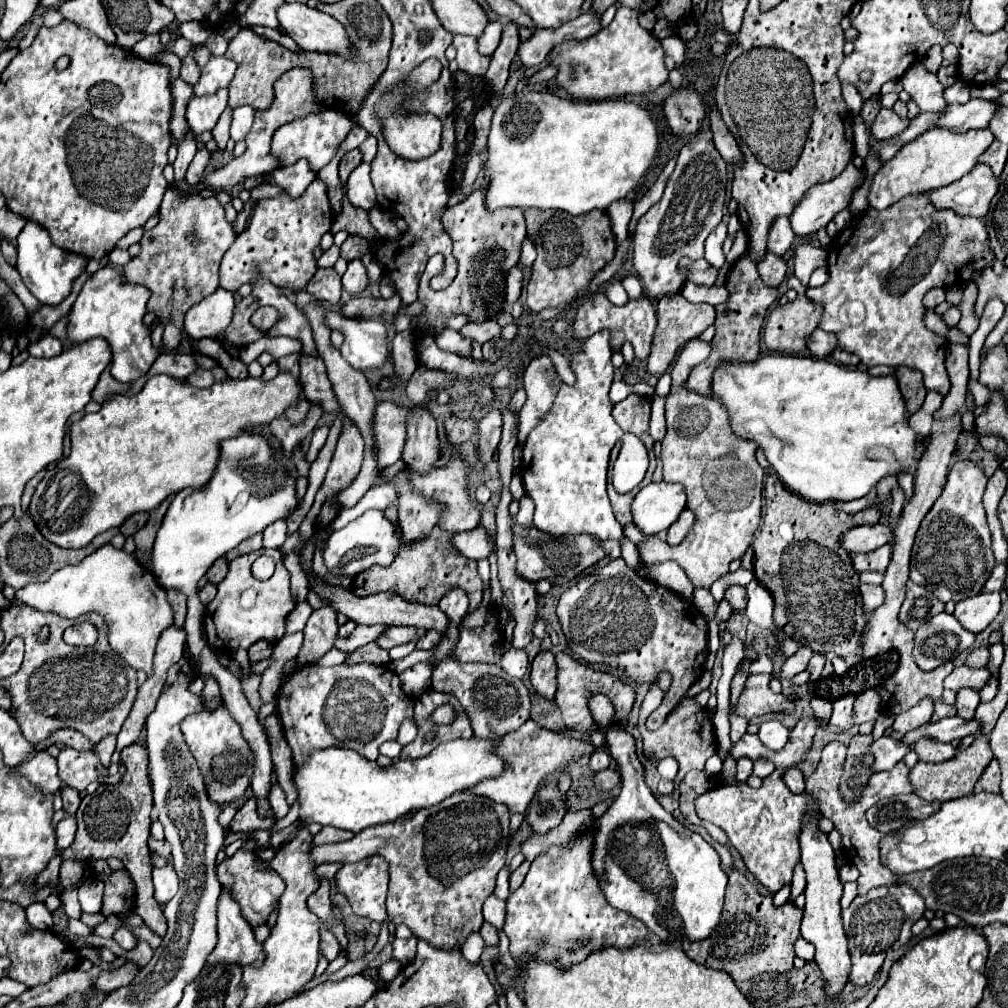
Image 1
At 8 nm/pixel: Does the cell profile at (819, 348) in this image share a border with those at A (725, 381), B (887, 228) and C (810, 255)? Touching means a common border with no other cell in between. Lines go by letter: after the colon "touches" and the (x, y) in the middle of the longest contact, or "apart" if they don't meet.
A: touches (818, 358)
B: touches (832, 333)
C: apart

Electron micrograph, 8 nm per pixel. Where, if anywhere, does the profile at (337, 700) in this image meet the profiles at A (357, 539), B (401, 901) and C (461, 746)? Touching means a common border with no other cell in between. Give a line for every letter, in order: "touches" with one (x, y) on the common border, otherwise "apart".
A: apart
B: apart
C: touches (337, 746)

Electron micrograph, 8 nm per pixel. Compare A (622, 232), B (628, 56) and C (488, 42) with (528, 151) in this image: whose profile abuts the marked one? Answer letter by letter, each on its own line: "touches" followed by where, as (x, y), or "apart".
A: touches (617, 201)
B: touches (593, 100)
C: apart

